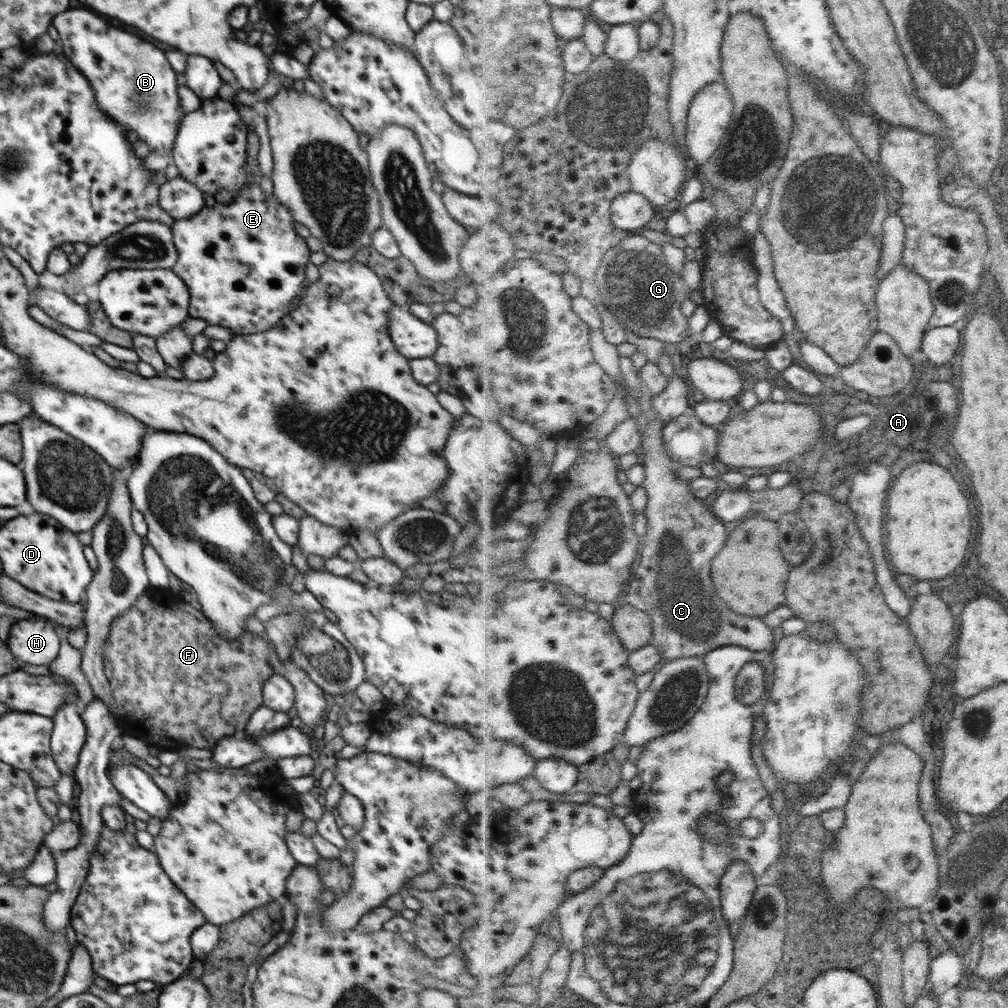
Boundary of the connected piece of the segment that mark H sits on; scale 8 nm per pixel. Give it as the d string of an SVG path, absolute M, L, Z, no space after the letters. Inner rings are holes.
M45 618L16 620L7 646L21 665L50 664L59 653L60 633Z

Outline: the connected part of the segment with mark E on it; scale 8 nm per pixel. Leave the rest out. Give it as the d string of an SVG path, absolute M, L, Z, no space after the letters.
M259 180L244 185L228 204L205 206L190 218L176 219L172 225L178 259L171 269L186 285L189 293L189 317L204 320L232 331L233 336L267 332L284 316L306 284L306 265L311 250L306 239L296 234L290 209L275 196L267 196Z

